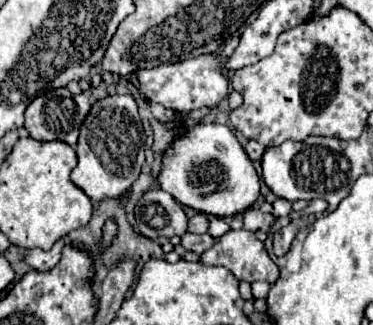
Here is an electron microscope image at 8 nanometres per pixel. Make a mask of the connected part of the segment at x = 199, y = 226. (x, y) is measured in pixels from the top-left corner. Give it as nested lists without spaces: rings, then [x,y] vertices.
[[[196,213],[188,221],[188,233],[206,233],[206,231],[208,231],[208,215]]]

